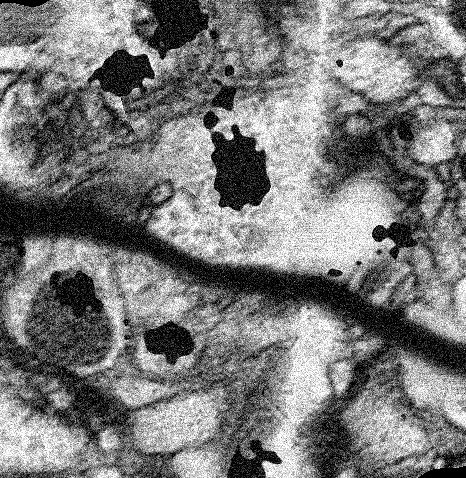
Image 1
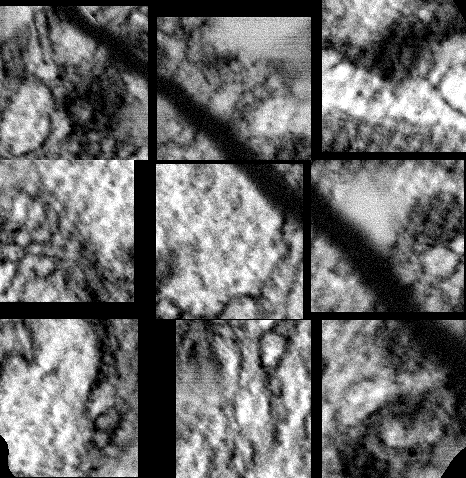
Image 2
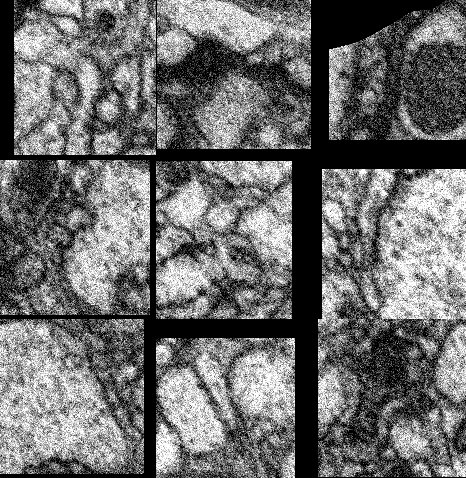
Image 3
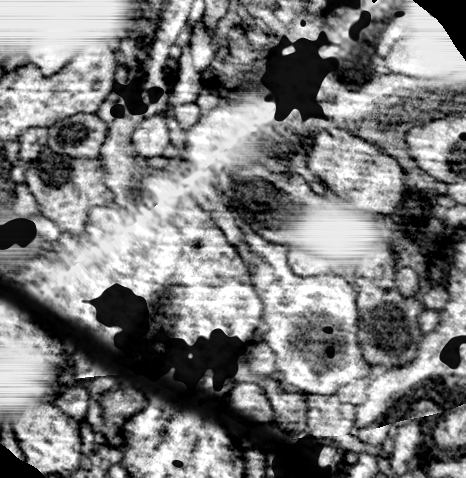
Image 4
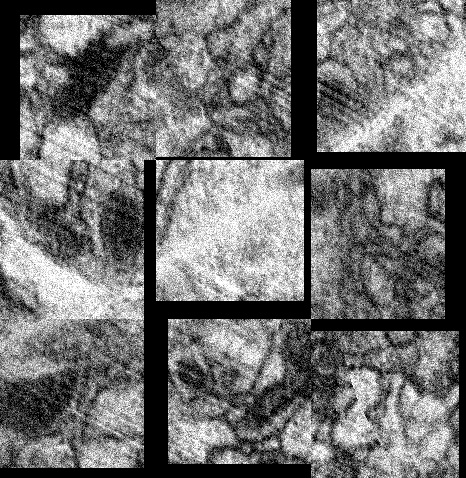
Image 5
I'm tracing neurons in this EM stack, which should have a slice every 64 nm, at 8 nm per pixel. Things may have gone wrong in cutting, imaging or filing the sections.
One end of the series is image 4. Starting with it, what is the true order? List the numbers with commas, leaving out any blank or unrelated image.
4, 5, 2, 1, 3

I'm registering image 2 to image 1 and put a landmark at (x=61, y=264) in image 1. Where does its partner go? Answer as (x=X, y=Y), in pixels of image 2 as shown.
(x=367, y=366)

